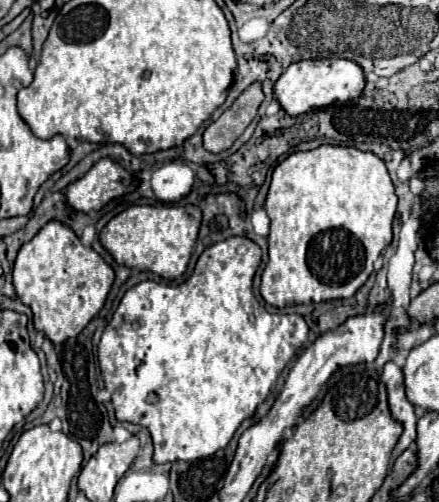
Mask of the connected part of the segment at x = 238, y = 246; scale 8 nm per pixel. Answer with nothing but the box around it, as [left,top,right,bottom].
[99,237,309,463]

